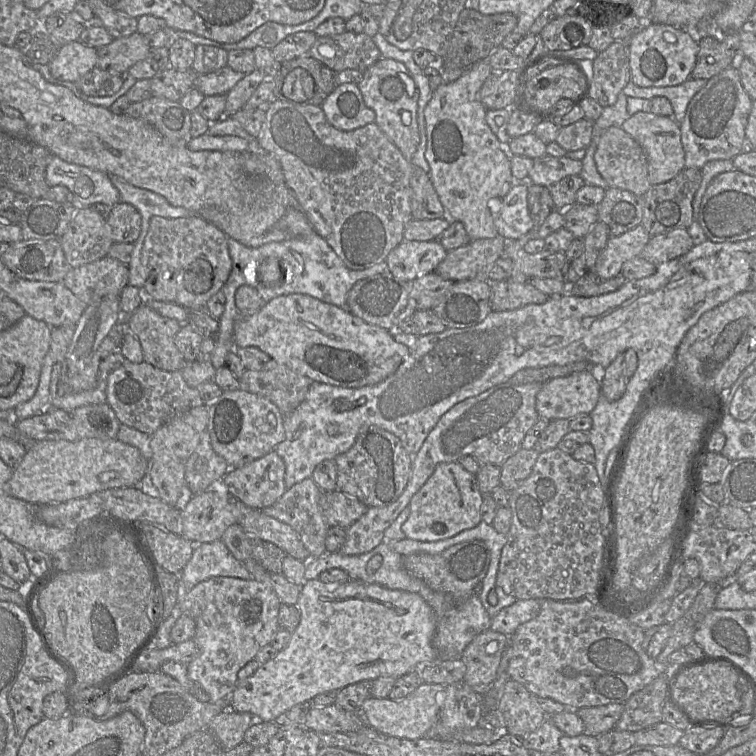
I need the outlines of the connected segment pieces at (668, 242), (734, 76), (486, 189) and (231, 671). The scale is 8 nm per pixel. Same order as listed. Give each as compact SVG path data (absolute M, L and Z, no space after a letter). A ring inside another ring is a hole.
M677 229L652 236L644 247L641 257L659 265L688 253L693 246L687 229Z
M730 66L707 80L706 85L691 99L680 124L685 167L702 169L713 160L732 160L747 147L745 127L752 108L752 99L744 90L738 70Z
M489 57L474 63L457 80L433 91L424 110L430 180L445 209L445 218L461 222L471 241L498 236L487 204L491 198L503 197L513 179L511 156L489 128L487 109L479 100L479 92L491 73Z
M211 577L195 585L190 591L182 592L179 584L179 601L175 612L187 613L195 621L194 641L198 655L187 665L188 677L198 683L209 695L210 702L227 701L236 683L237 673L257 652L270 643L280 629L278 613L281 602L274 590L255 579L244 580L233 577Z

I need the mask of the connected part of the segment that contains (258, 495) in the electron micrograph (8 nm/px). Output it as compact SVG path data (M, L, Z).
M275 450L238 468L229 468L221 488L249 508L273 505L286 491L285 464Z

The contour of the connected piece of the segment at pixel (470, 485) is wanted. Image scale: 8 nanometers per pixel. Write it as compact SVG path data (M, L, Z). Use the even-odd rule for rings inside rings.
M458 462L440 463L426 483L410 500L410 514L402 525L405 538L419 542L435 542L474 528L481 521L483 495L479 491L476 475Z

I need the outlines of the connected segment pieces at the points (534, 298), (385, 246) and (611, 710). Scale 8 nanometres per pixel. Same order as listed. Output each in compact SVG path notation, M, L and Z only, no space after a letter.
M511 280L491 283L492 311L515 310L528 304L542 304L548 299L548 295L528 283Z
M272 99L266 105L266 119L256 138L265 151L272 153L279 160L286 184L296 198L296 207L298 206L305 213L315 231L325 239L346 267L351 270L364 270L381 263L386 260L390 251L403 241L405 227L413 219L411 214L410 178L414 166L404 158L400 150L380 130L377 124L373 122L352 131L341 131L328 122L322 107L319 105L299 105L280 99Z
M611 703L601 706L583 707L576 710L584 725L584 734L599 737L614 729L624 710L624 704Z

